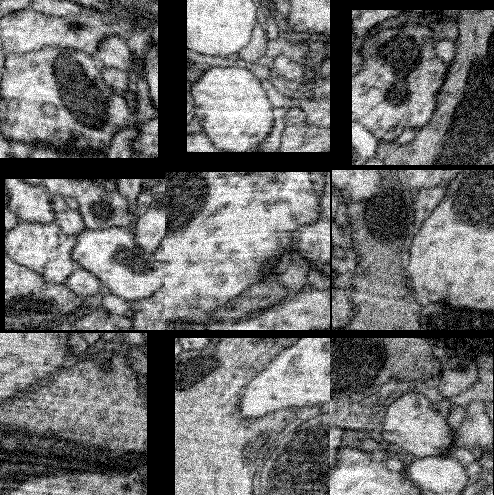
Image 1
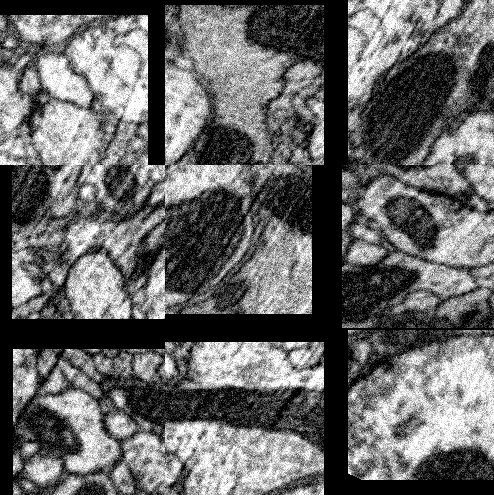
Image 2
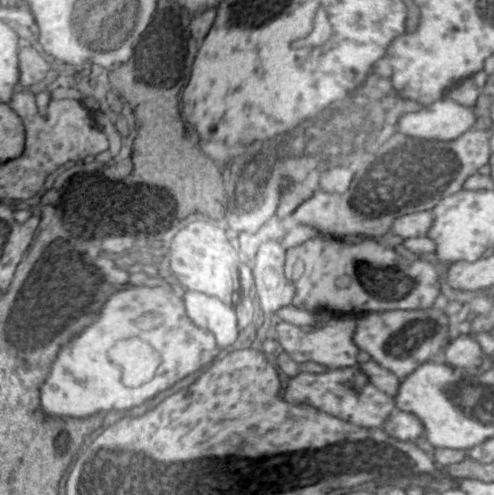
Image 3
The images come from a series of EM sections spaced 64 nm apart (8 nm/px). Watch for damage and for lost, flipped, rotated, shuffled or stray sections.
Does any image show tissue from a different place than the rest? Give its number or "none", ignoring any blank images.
none

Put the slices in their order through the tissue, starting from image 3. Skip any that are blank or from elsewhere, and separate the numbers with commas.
3, 2, 1

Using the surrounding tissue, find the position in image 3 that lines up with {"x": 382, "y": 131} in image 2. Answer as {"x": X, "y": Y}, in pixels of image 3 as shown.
{"x": 65, "y": 273}

